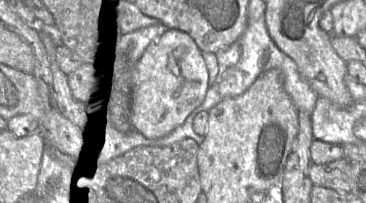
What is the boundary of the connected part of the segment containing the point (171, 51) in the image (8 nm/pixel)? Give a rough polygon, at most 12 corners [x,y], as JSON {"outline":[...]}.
{"outline":[[168,29],[131,74],[131,125],[160,138],[205,99],[209,74]]}

